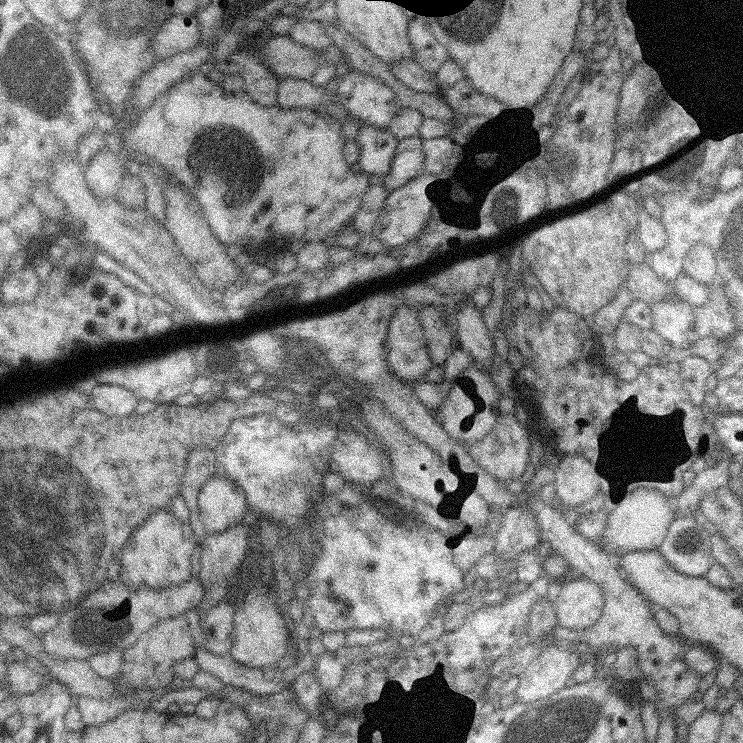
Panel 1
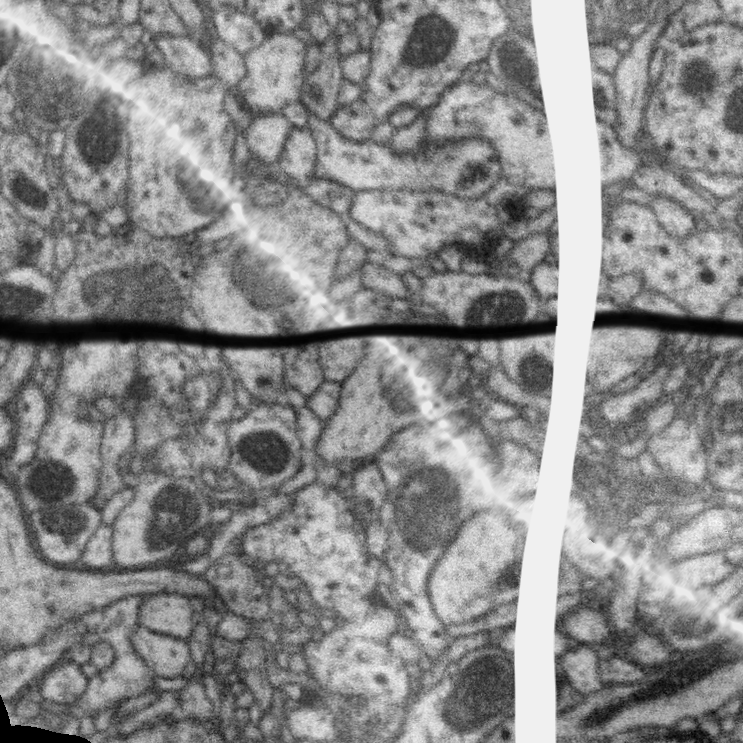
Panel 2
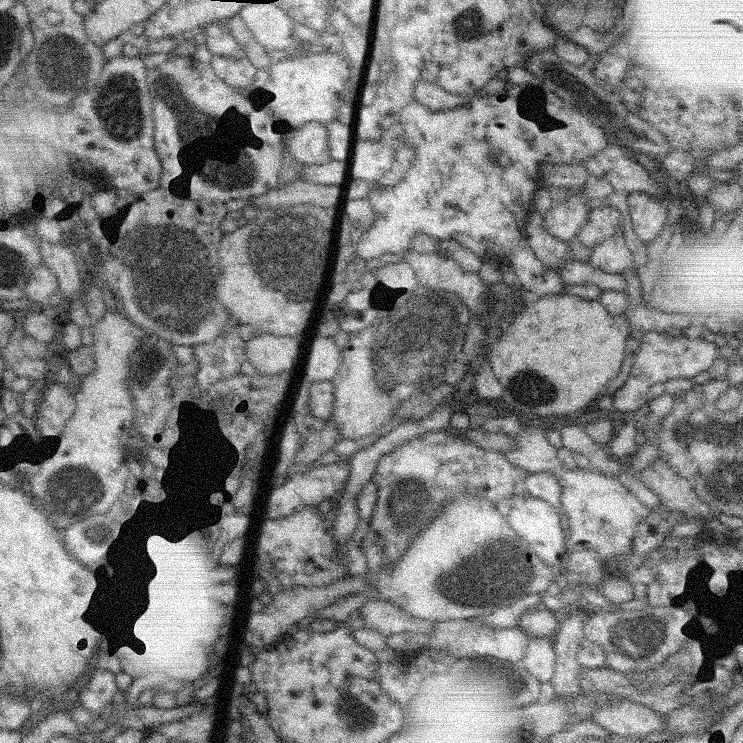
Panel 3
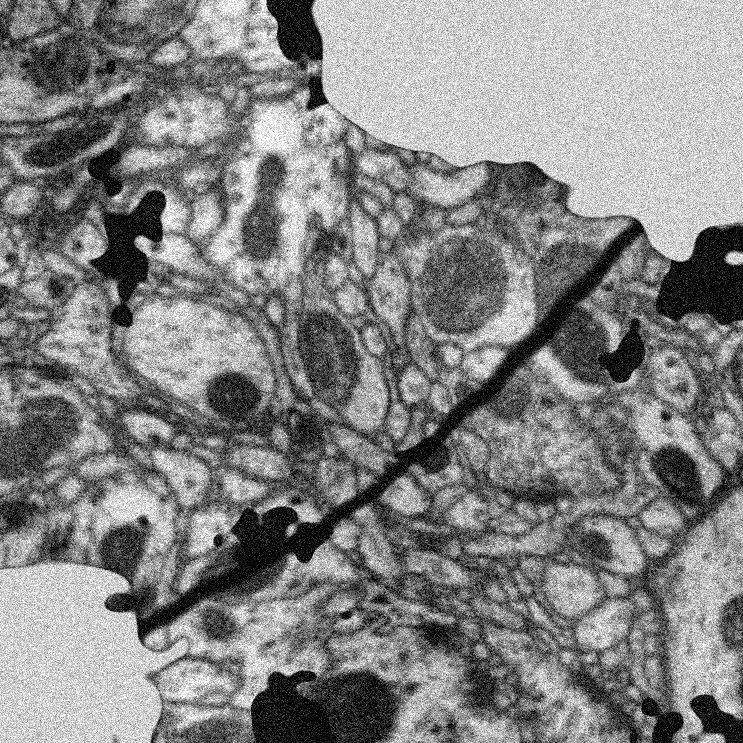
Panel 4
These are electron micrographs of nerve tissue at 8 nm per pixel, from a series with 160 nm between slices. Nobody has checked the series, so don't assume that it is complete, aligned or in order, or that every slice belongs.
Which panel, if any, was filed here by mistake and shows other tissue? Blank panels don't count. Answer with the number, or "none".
none

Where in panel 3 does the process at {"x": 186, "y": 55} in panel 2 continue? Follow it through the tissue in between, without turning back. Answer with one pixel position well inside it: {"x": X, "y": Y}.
{"x": 239, "y": 73}

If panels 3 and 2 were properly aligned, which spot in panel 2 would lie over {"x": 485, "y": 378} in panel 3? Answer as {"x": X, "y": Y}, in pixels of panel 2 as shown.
{"x": 485, "y": 355}

